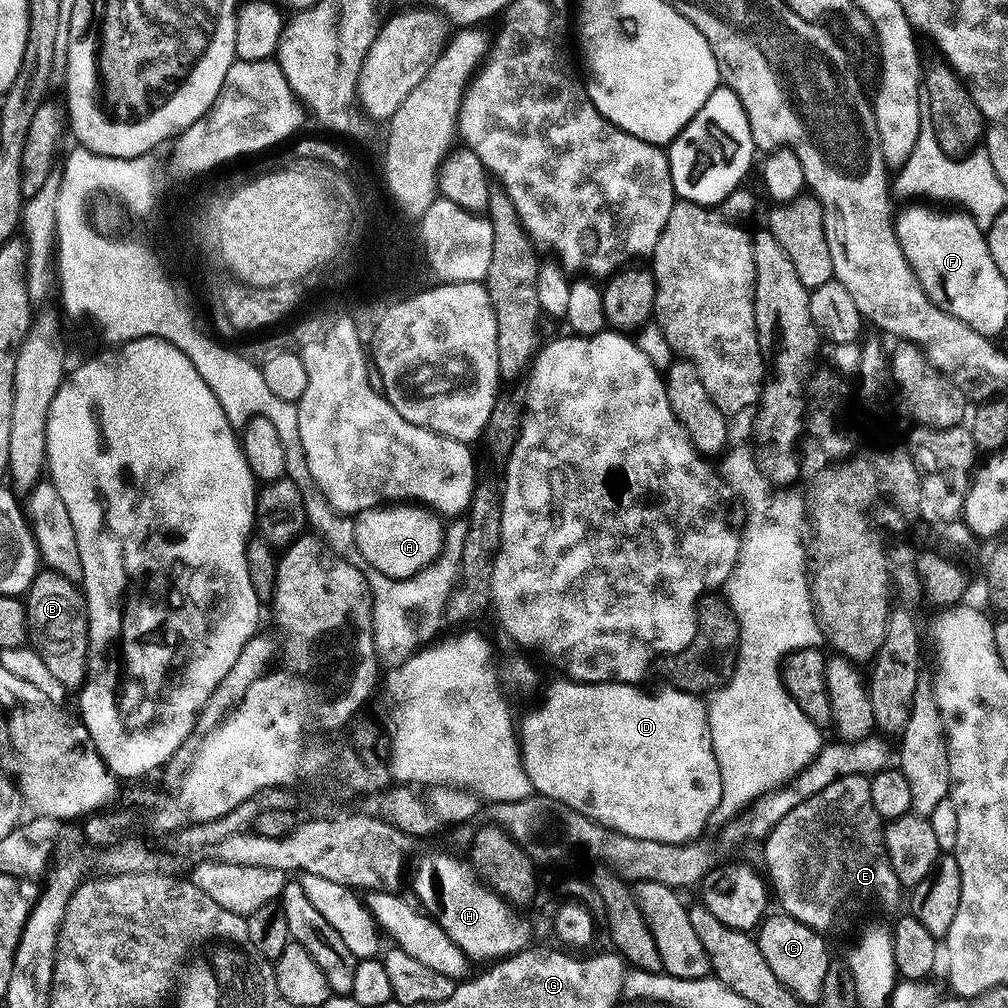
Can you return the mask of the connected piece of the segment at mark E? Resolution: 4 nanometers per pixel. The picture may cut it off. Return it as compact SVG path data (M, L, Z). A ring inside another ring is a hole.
M851 776L826 786L822 794L814 794L814 798L802 802L798 810L790 810L790 814L786 814L780 825L766 837L766 876L775 903L776 900L780 903L779 911L802 922L802 926L810 926L810 930L815 932L844 932L871 908L894 907L902 895L898 874L894 874L894 866L890 866L890 858L886 854L886 821L874 808L871 784L869 777Z

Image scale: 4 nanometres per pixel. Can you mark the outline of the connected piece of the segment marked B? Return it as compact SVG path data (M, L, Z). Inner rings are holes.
M42 570L36 575L32 588L26 593L26 607L28 610L28 627L34 637L35 647L39 655L44 657L46 666L58 682L67 688L69 693L76 694L88 681L88 651L90 650L90 618L88 617L88 598L84 595L83 587L77 581L66 578L57 572Z

